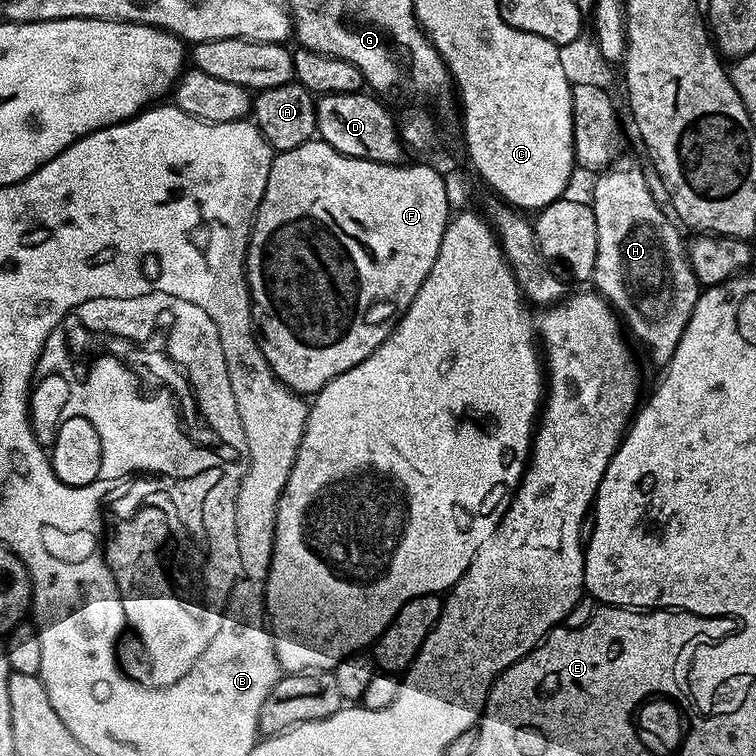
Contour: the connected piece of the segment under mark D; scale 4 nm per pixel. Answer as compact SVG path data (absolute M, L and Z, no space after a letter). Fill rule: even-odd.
M364 90L354 94L319 97L316 100L316 131L319 139L347 156L373 160L379 164L401 163L403 156L400 155L406 152L406 148L400 138L398 120L388 113L383 102L383 99Z

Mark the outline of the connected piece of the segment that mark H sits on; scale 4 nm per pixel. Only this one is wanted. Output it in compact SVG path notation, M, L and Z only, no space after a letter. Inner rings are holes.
M624 159L613 160L609 167L595 177L596 185L592 188L590 203L598 226L598 254L591 283L595 291L607 300L630 336L632 331L631 339L641 340L645 350L652 355L653 362L664 366L674 354L686 330L686 322L690 322L690 314L694 314L694 306L700 297L702 285L692 273L685 241L680 241L681 229L673 223L667 211L664 213L656 205L652 188L648 185L643 170L634 161Z

